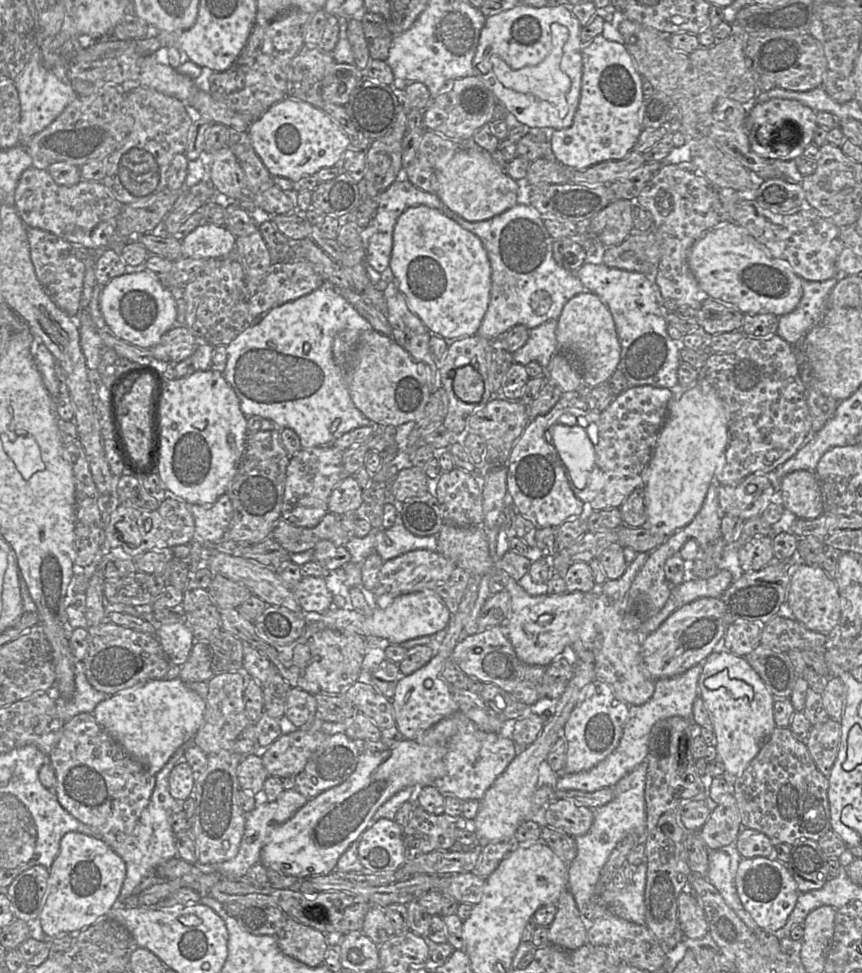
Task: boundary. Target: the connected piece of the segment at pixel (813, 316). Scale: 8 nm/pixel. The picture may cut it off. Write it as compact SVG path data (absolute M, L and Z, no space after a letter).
M838 276L825 281L802 280L802 296L796 308L778 317L776 334L791 345L799 345L804 335L816 325L827 309L829 294Z

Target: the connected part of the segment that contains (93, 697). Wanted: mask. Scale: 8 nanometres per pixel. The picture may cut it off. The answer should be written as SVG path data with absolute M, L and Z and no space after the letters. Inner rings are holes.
M76 662L75 677L77 694L74 694L74 699L70 702L74 704L66 706L63 711L63 721L67 721L77 714L88 712L92 713L97 704L103 701L108 695L95 690L87 681L84 672L84 663Z

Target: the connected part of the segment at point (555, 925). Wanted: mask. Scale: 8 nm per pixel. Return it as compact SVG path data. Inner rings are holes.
M568 888L561 893L556 905L555 918L548 927L549 942L565 950L579 949L586 943L588 924Z

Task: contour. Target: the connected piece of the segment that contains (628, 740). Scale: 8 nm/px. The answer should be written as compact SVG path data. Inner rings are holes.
M705 660L700 661L680 675L656 680L653 695L645 704L629 706L628 717L623 726L622 737L617 748L590 770L559 774L555 790L594 792L605 787L613 788L621 778L646 760L649 736L655 723L673 716L692 721L693 703L699 695L698 679L701 674L701 665L704 665L704 662Z

